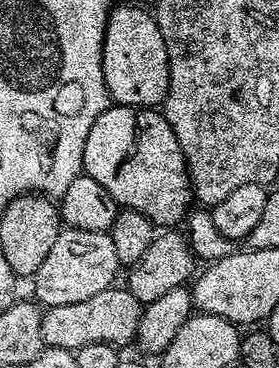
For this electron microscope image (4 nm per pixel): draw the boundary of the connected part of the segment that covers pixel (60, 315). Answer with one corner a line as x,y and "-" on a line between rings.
114,286
84,302
71,302
71,306
45,308
41,313
43,338
50,348
76,350
92,344
132,345
137,338
143,305
129,293
128,287

